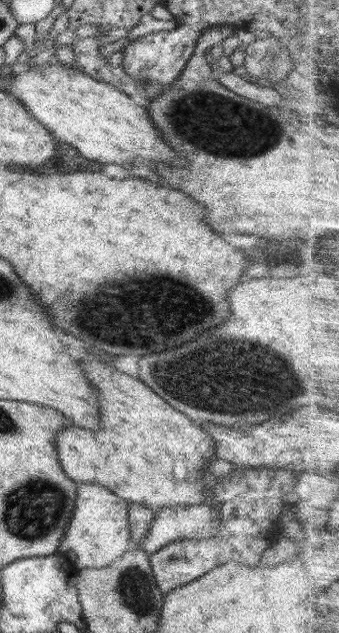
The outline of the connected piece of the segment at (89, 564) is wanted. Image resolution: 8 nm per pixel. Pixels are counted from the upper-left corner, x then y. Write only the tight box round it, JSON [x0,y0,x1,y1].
[58,482,132,570]

